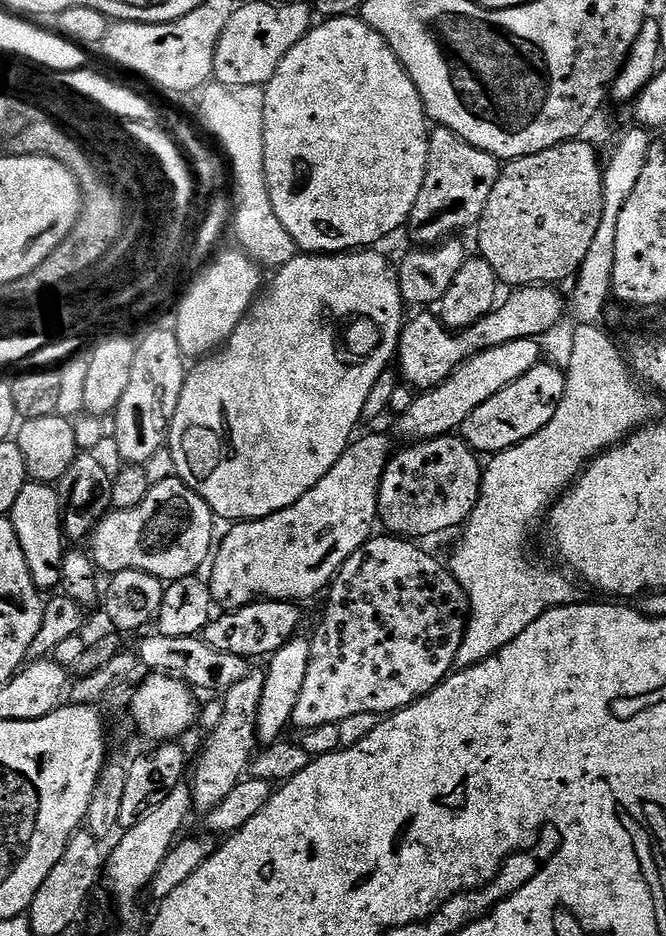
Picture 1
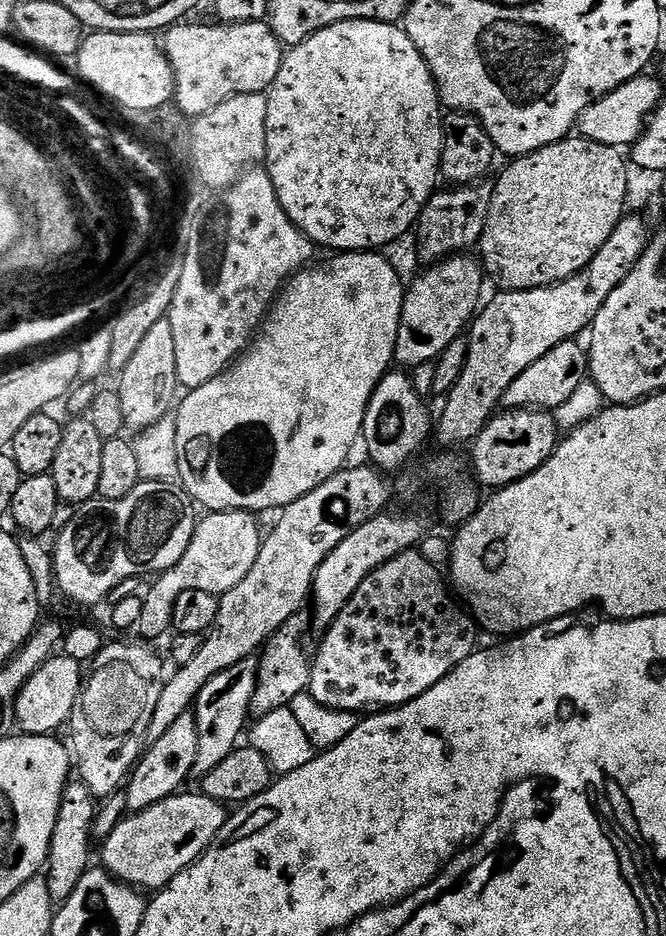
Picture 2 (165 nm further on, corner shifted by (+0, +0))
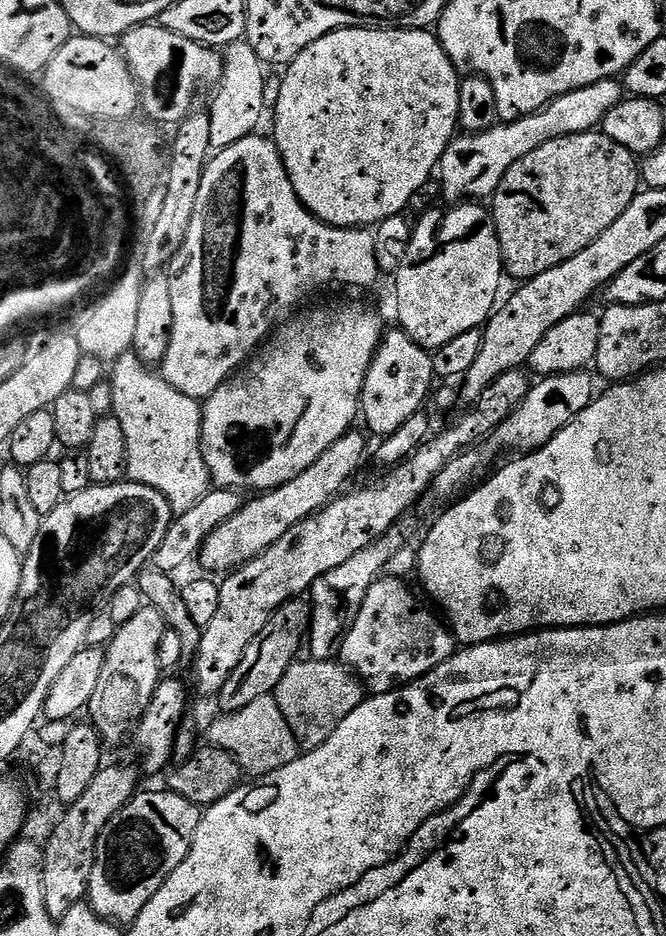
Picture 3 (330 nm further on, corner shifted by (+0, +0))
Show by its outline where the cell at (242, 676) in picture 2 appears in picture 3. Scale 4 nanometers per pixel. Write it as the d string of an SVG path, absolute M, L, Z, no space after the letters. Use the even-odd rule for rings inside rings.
M297 598L283 604L274 615L271 623L284 624L281 628L273 627L271 631L250 645L242 658L241 664L233 671L218 695L221 713L233 713L248 707L256 699L271 697L276 691L278 682L288 672L288 667L297 659L300 652L300 639L305 639L306 629L310 624L310 604L307 599Z

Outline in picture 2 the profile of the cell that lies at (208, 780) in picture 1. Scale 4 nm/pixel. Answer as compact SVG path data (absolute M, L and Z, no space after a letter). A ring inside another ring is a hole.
M303 611L294 614L278 631L268 639L258 656L258 671L256 673L256 693L250 709L253 717L259 718L271 714L279 708L289 707L293 696L307 693L308 680L312 677L309 653L304 653L300 639L304 636L310 620Z

